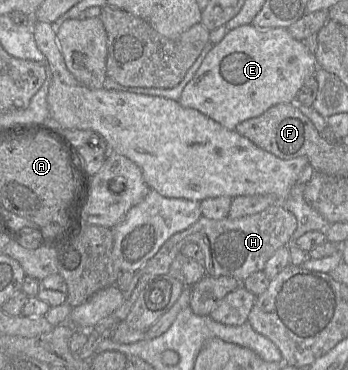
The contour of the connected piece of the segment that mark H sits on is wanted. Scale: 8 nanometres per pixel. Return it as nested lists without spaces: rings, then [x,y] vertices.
[[[281,203],[242,218],[226,217],[222,220],[212,220],[201,217],[186,230],[169,238],[159,251],[135,272],[128,289],[123,292],[121,306],[88,331],[94,331],[100,338],[110,338],[116,327],[125,321],[142,289],[155,277],[168,273],[171,263],[187,243],[195,243],[201,248],[204,254],[203,265],[206,276],[228,276],[242,283],[251,274],[264,270],[268,259],[279,248],[289,244],[296,228],[296,217]]]

